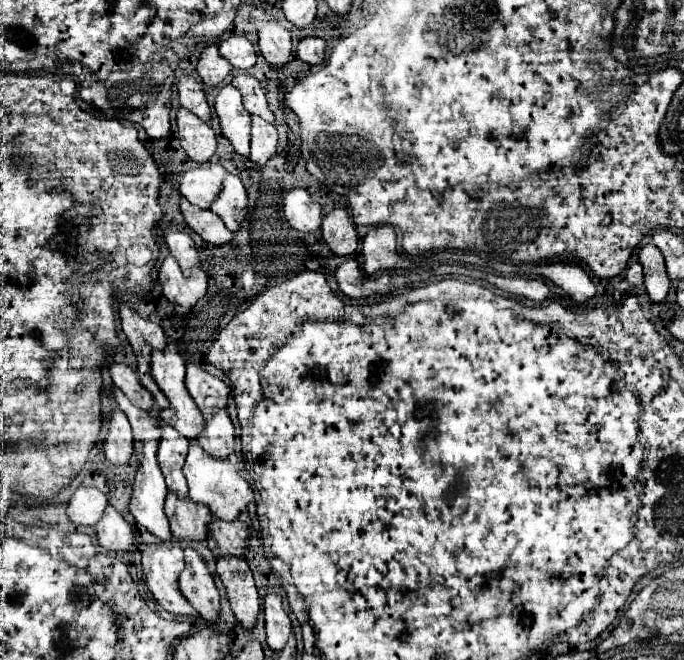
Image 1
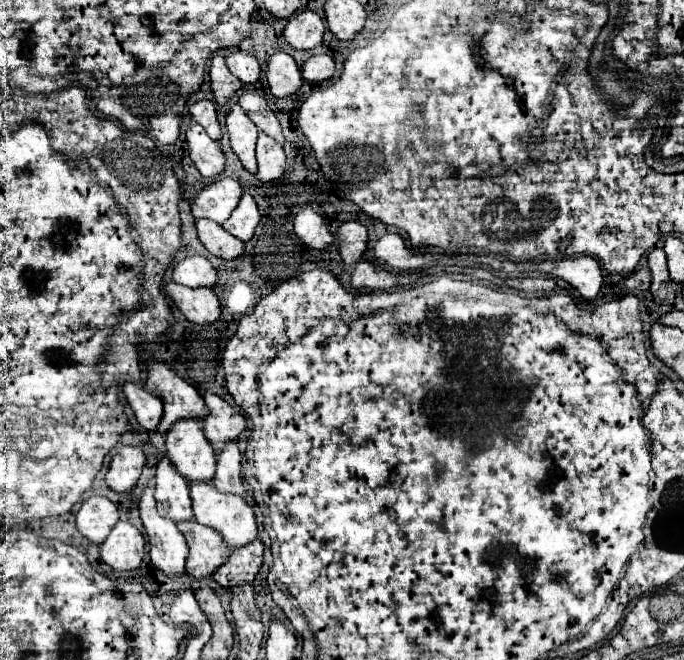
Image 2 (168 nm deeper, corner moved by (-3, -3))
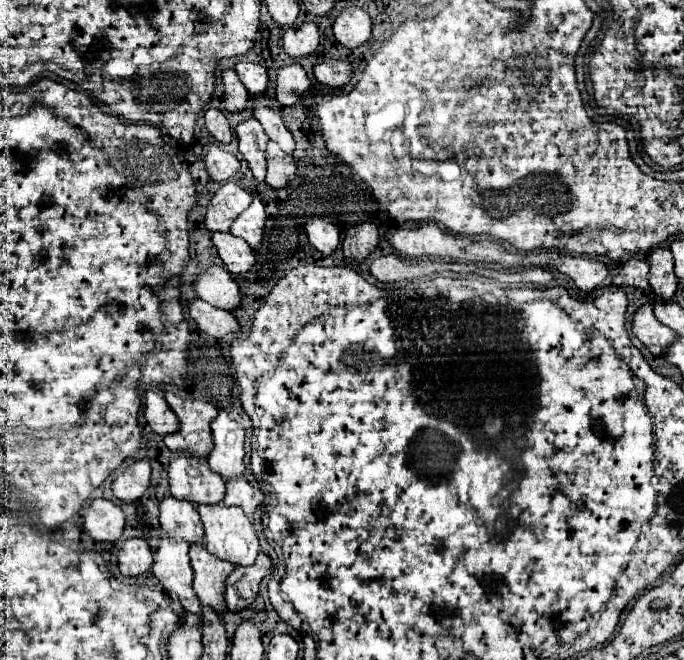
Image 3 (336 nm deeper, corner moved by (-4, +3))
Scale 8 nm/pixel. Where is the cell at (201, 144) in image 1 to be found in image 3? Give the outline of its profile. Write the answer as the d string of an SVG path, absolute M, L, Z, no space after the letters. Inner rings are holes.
M208 144L204 162L206 162L208 176L214 182L226 182L226 180L230 180L238 172L238 168L240 168L238 158L232 156L230 152L226 152L224 148L220 148L218 144Z

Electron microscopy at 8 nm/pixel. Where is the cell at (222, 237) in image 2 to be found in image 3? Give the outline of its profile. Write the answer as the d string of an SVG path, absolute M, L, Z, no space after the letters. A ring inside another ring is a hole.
M212 232L210 238L228 272L244 274L252 268L252 264L256 260L254 250L248 248L248 244L242 238L234 236L230 232Z

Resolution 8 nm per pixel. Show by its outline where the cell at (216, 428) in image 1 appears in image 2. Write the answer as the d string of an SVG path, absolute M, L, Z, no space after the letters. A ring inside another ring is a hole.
M231 442L229 448L223 450L223 454L217 456L217 472L213 478L213 486L217 490L227 494L245 496L243 476L241 476L241 452L237 448L237 442Z

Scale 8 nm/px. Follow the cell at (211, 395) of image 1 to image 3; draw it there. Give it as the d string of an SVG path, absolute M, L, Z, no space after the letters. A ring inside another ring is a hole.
M220 410L212 422L212 438L214 448L208 454L208 466L222 478L240 476L244 472L244 428L226 410Z

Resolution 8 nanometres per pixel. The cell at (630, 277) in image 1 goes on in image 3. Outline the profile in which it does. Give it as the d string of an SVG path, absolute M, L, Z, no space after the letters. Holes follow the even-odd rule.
M630 258L618 272L618 284L646 290L650 286L648 284L648 262L640 258Z

